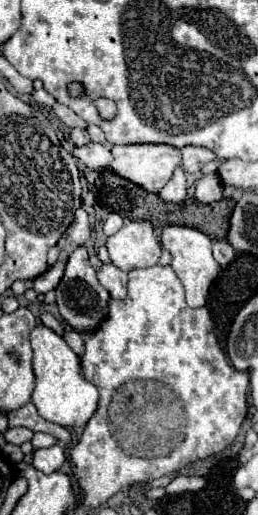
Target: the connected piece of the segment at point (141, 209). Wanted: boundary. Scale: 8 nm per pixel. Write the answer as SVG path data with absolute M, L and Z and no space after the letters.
M113 171L99 175L99 179L95 183L95 191L97 191L97 201L101 207L105 207L113 213L119 213L131 221L151 221L151 225L157 229L165 227L165 225L185 225L185 227L199 229L201 233L207 233L207 237L211 237L211 239L225 239L227 237L229 217L235 207L235 201L231 201L231 199L221 199L211 205L203 205L203 203L197 203L191 199L187 199L183 203L165 203L155 193L141 189L139 185L115 175Z

